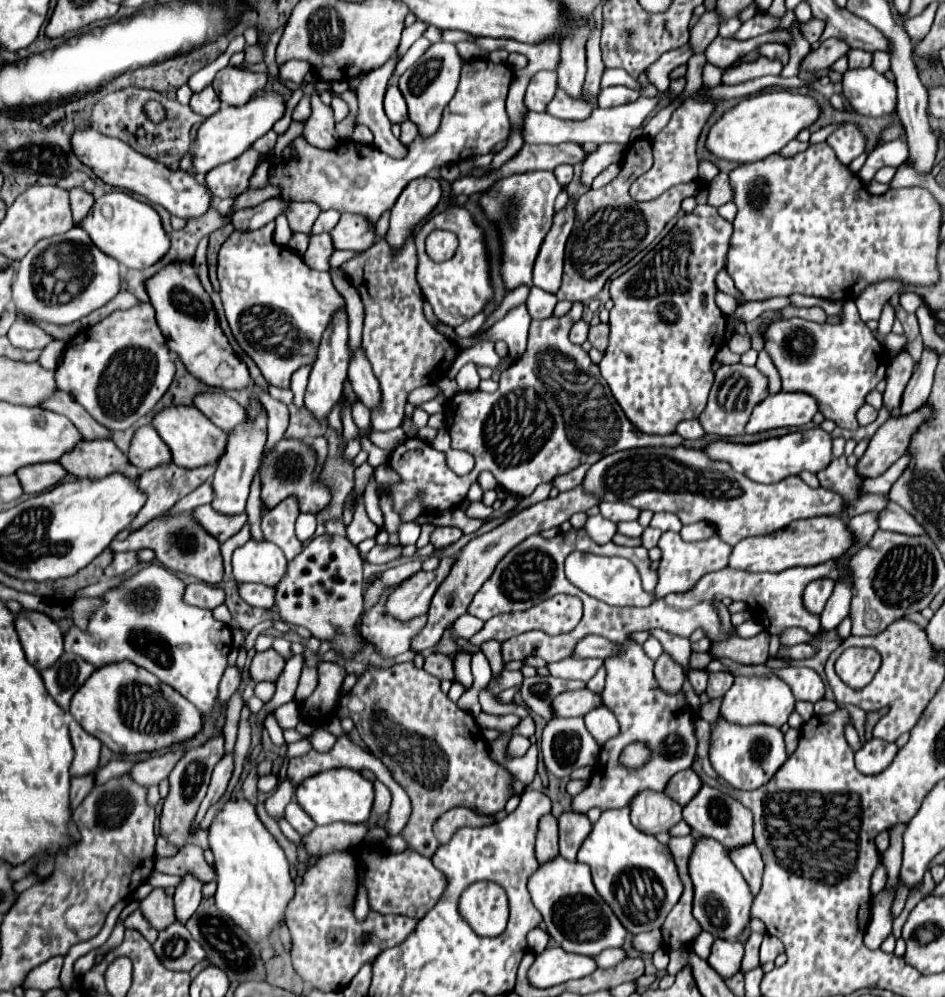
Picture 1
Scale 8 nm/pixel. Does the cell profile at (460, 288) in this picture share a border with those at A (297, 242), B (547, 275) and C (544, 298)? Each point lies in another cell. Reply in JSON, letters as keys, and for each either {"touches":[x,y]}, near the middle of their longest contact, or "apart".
{"A":"apart","B":"apart","C":"apart"}

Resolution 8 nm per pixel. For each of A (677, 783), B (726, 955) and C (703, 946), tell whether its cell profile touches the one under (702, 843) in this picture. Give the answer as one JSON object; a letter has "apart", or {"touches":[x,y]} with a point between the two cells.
{"A":"apart","B":{"touches":[726,938]},"C":{"touches":[708,932]}}

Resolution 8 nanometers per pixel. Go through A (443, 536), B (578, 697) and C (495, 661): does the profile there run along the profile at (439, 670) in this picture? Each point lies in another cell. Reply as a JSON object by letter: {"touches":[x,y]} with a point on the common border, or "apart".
{"A":"apart","B":"apart","C":"apart"}

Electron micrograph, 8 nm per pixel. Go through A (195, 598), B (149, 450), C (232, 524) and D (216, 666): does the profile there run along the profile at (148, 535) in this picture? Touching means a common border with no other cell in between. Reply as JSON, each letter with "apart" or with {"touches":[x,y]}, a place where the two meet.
{"A":{"touches":[207,583]},"B":"apart","C":{"touches":[203,527]},"D":{"touches":[165,567]}}

